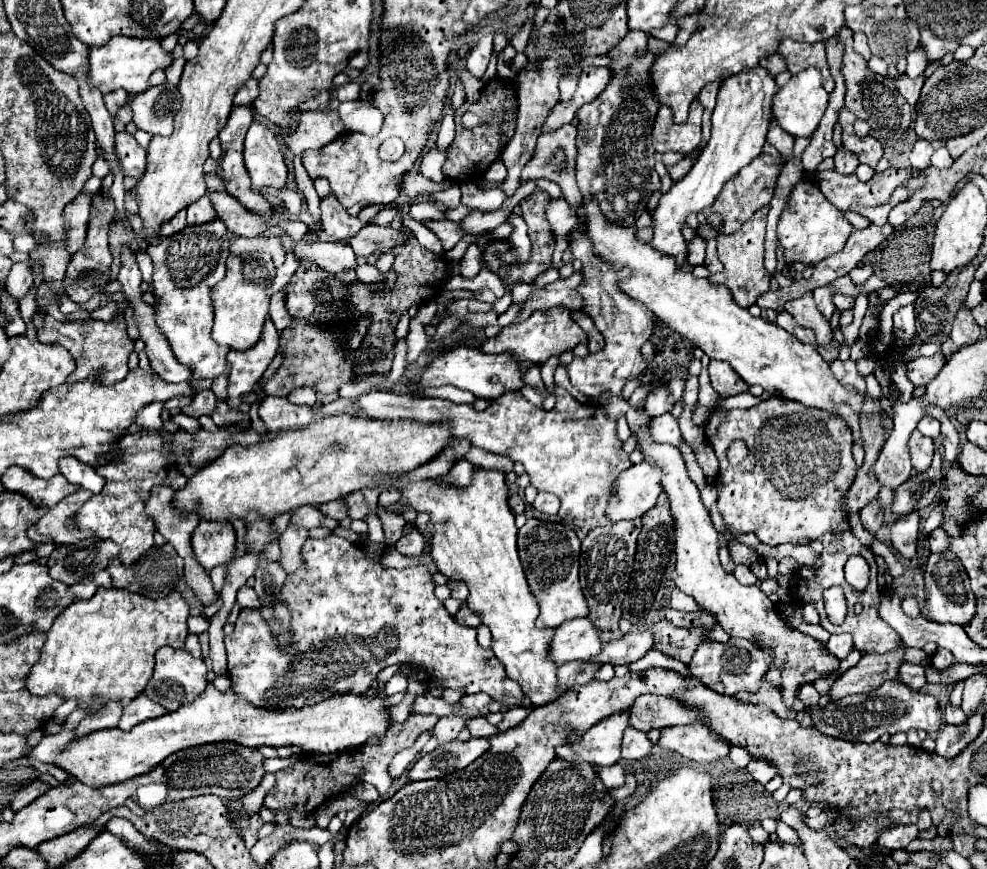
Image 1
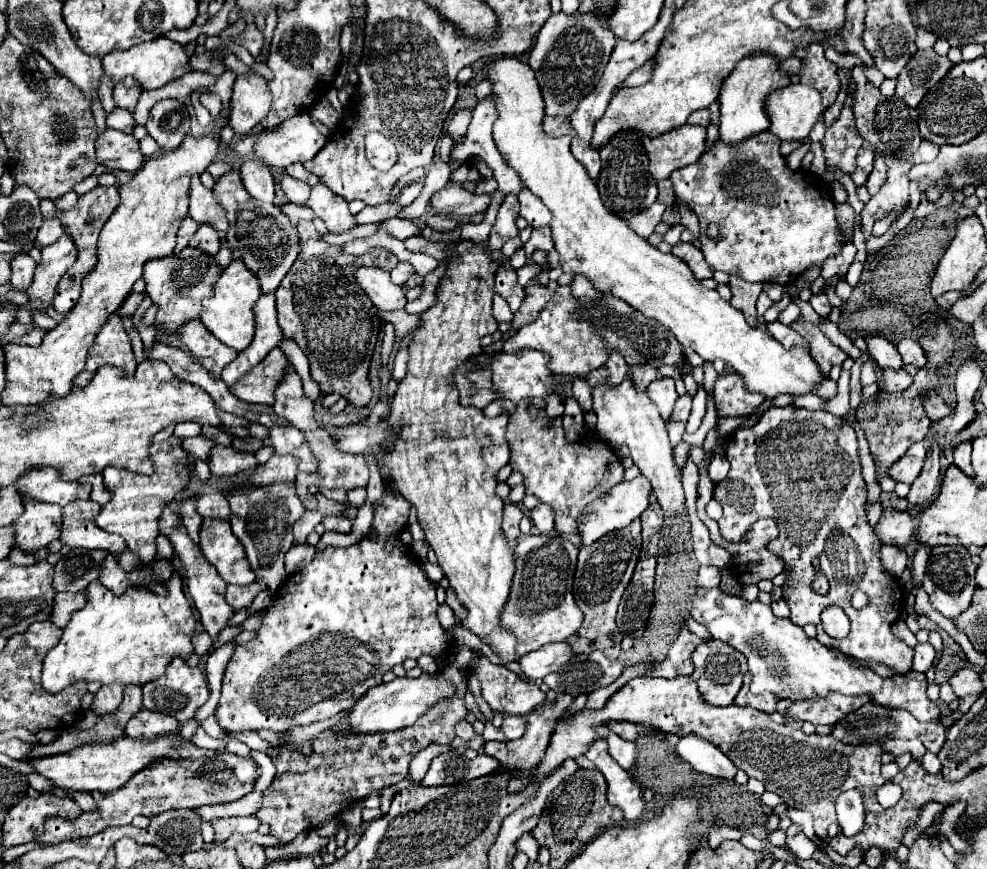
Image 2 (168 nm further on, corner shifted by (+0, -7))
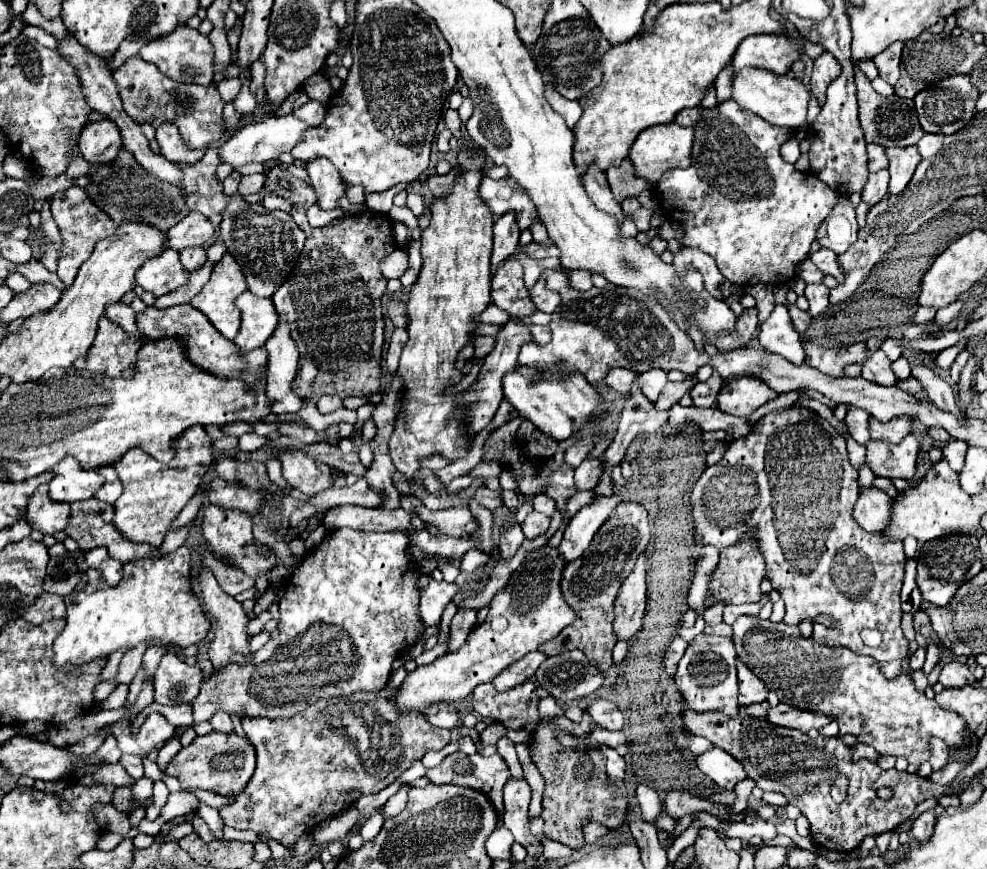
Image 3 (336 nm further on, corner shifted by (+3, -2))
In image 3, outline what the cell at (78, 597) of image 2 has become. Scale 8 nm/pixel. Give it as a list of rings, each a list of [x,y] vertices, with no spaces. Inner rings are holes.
[[[42,593],[42,597],[38,597],[32,605],[26,607],[26,611],[22,613],[22,619],[28,621],[30,625],[40,625],[50,619],[62,619],[64,615],[66,615],[64,599],[58,595]]]

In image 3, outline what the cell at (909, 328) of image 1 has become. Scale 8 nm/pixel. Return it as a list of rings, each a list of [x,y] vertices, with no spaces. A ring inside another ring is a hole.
[[[918,365],[918,367],[912,367],[912,375],[922,383],[928,399],[942,411],[948,411],[948,413],[954,413],[958,419],[966,419],[956,403],[956,397],[954,397],[954,391],[952,387],[942,379],[938,377],[934,371],[930,371],[928,367],[924,365]]]

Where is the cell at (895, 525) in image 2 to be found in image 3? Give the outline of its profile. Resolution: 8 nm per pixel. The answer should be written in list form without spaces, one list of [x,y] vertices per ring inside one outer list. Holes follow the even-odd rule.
[[[862,487],[852,517],[862,529],[870,533],[882,533],[890,523],[890,509],[892,509],[892,499],[884,491],[876,487],[868,489]]]

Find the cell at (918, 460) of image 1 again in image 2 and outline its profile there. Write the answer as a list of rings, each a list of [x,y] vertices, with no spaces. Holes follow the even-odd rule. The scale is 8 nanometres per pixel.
[[[923,440],[909,446],[909,450],[899,458],[899,462],[893,464],[893,468],[889,470],[889,476],[895,482],[913,484],[913,480],[921,474],[921,468],[925,464],[925,454],[927,454],[927,446]]]

